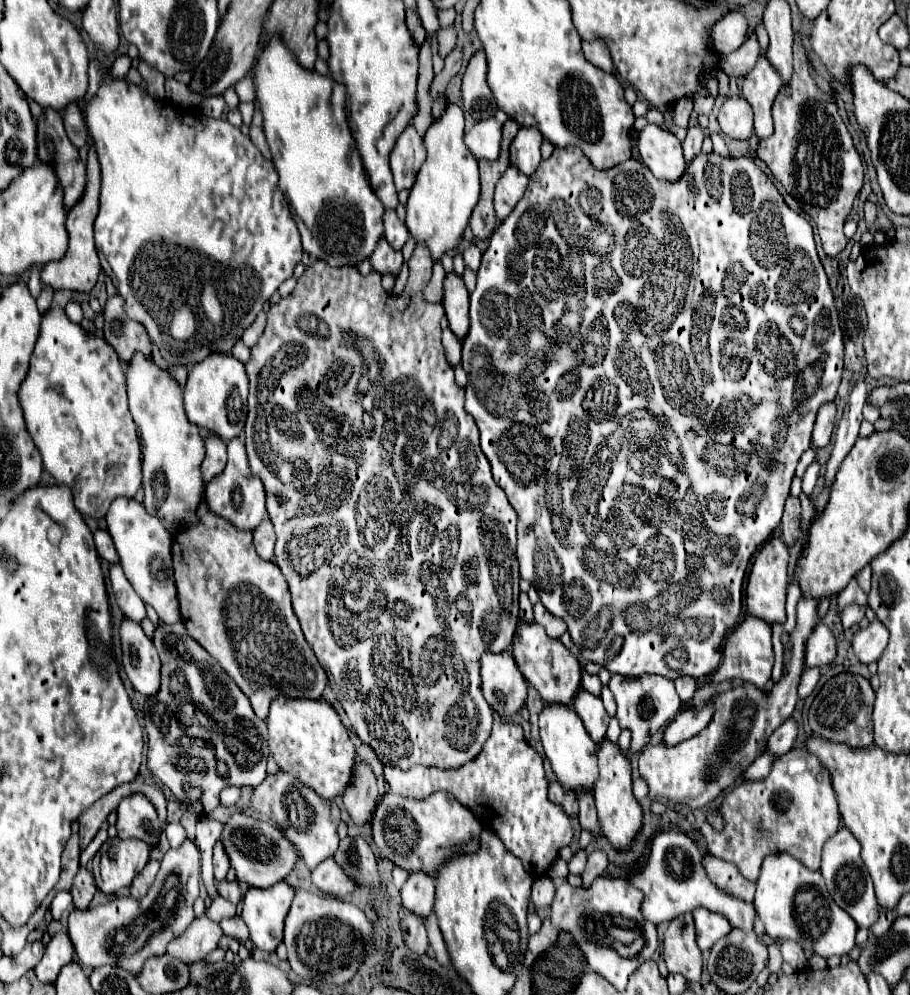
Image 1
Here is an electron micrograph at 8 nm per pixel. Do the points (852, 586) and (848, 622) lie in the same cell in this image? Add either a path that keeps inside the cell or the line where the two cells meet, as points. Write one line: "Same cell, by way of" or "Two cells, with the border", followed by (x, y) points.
Two cells, with the border (840, 612), (848, 604), (851, 603), (858, 603), (866, 606)

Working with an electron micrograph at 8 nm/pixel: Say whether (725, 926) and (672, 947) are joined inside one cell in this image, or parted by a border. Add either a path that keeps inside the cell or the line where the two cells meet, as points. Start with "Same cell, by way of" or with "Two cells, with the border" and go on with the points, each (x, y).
Two cells, with the border (692, 912), (692, 916), (696, 927), (696, 940), (698, 946), (705, 955)

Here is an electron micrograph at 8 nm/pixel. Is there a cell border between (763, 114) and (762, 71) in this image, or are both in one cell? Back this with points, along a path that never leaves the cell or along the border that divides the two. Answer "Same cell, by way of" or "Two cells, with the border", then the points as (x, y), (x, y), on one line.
Same cell, by way of (762, 93)

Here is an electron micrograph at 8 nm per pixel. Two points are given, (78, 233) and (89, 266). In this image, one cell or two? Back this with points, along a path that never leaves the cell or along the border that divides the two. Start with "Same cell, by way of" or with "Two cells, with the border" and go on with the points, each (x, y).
Same cell, by way of (81, 253)

